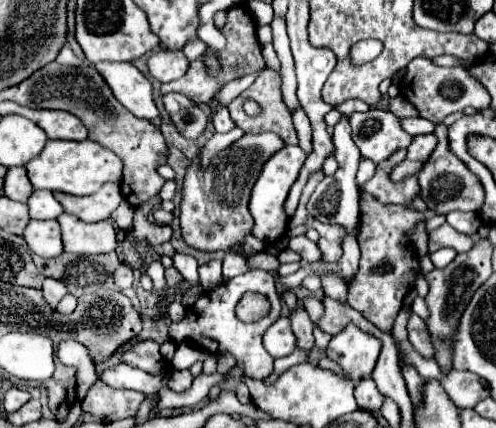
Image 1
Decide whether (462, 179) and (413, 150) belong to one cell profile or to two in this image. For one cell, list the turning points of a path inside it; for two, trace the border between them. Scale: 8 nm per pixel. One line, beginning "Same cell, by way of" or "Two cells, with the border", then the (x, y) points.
Two cells, with the border (425, 162), (430, 158), (438, 144), (438, 138), (434, 133)

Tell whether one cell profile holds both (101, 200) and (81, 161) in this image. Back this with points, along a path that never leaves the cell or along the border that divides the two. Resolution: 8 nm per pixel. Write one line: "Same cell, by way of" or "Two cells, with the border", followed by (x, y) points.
Two cells, with the border (53, 192), (62, 192), (75, 196), (88, 196), (94, 194), (96, 191), (99, 191), (104, 186), (104, 183), (112, 182), (120, 185)

